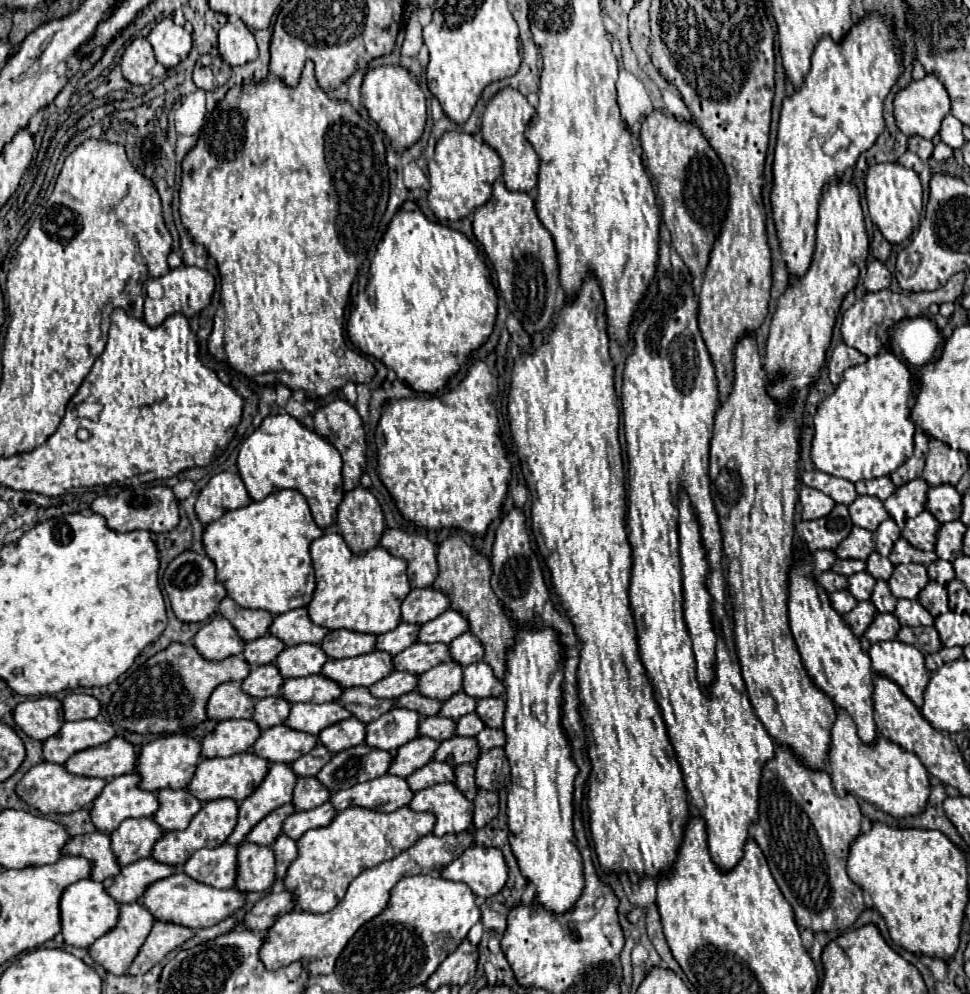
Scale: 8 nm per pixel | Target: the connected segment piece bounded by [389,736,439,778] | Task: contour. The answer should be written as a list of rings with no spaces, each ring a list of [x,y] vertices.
[[[417,736],[415,740],[407,742],[405,746],[397,750],[389,772],[395,776],[403,776],[403,778],[411,776],[415,770],[423,768],[427,762],[433,760],[435,748],[439,748],[437,740],[431,740],[427,736]]]

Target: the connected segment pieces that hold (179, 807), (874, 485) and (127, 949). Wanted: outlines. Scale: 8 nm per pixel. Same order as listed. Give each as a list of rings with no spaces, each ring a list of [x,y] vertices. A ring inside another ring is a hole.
[[[167,788],[167,790],[161,790],[157,794],[157,798],[159,798],[159,810],[155,812],[153,820],[165,832],[187,828],[187,824],[195,816],[195,812],[199,812],[199,808],[203,808],[203,802],[197,800],[187,788],[185,790]]]
[[[887,476],[873,478],[873,480],[859,480],[859,482],[855,482],[855,490],[857,490],[857,494],[877,496],[879,500],[885,500],[895,492],[895,488]]]
[[[141,902],[123,904],[119,924],[89,948],[91,958],[111,974],[127,974],[143,940],[149,936],[155,918]]]

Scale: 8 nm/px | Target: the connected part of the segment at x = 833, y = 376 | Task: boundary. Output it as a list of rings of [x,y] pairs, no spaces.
[[[837,344],[831,358],[829,358],[829,380],[833,386],[837,386],[841,382],[841,376],[847,368],[863,364],[867,360],[867,356],[863,356],[861,352],[857,352],[855,348],[849,348],[847,344]]]

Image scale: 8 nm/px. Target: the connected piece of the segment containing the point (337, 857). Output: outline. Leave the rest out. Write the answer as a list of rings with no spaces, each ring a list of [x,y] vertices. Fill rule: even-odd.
[[[403,806],[395,812],[379,812],[369,808],[347,808],[335,816],[335,820],[317,830],[305,832],[297,840],[299,856],[289,866],[285,876],[285,888],[297,894],[297,906],[305,912],[329,912],[343,900],[347,886],[359,872],[395,858],[399,852],[413,846],[421,836],[429,834],[435,826],[433,812],[415,812],[409,806]],[[315,880],[323,880],[317,888]]]

